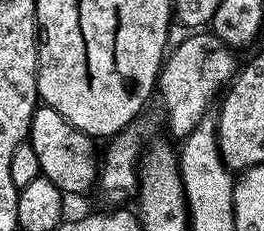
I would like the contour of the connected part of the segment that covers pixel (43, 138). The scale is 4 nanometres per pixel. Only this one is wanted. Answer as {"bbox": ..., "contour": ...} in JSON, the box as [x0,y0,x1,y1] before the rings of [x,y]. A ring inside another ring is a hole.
{"bbox":[26,104,98,195],"contour":[[[43,104],[37,105],[32,123],[28,129],[26,139],[38,155],[40,173],[43,177],[54,180],[58,188],[65,195],[84,194],[88,189],[95,187],[98,182],[98,150],[94,147],[93,139],[83,134],[78,128],[74,128],[54,108]]]}

